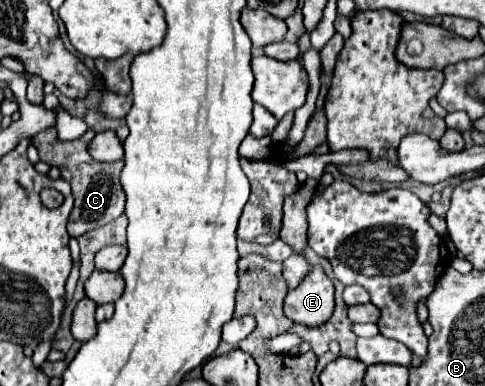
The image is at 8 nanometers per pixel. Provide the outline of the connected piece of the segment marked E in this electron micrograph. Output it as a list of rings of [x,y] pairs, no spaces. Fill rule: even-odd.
[[[313,266],[305,280],[285,296],[285,316],[297,324],[319,326],[331,318],[333,308],[333,282],[321,266]]]

